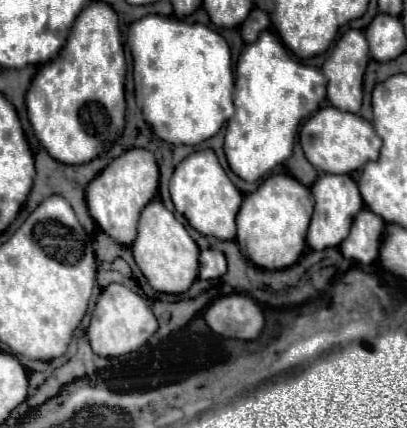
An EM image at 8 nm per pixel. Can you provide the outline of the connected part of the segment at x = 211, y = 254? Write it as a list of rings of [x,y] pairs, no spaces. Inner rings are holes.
[[[203,249],[199,257],[199,279],[217,279],[225,275],[227,261],[225,255],[217,249]]]

